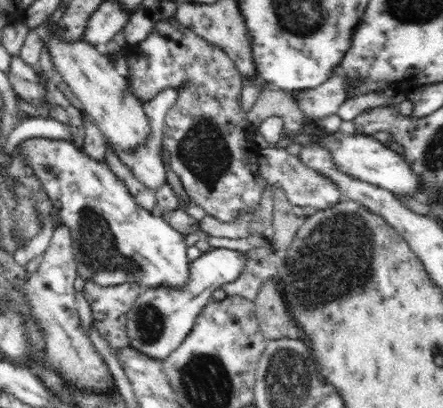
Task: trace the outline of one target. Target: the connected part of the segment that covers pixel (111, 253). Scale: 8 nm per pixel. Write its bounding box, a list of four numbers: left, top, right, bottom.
[17,137,190,290]

